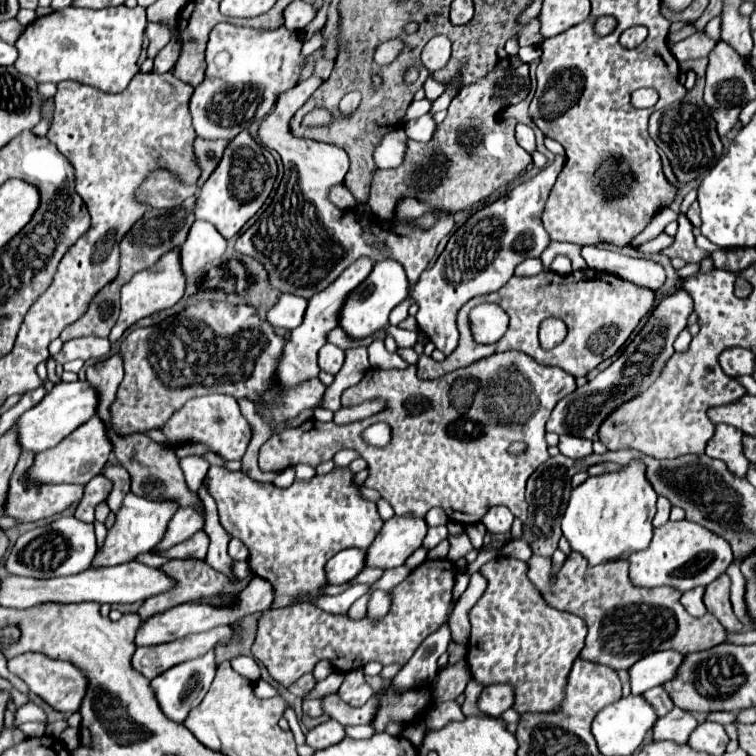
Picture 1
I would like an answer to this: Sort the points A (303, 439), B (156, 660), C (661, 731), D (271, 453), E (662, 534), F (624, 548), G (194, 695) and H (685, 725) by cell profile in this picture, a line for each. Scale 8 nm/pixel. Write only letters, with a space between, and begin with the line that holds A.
A D
B
C H
E
F
G

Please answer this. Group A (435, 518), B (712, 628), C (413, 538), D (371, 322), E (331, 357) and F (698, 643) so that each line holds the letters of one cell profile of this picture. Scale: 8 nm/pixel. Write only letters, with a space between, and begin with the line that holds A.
A
B F
C
D
E

